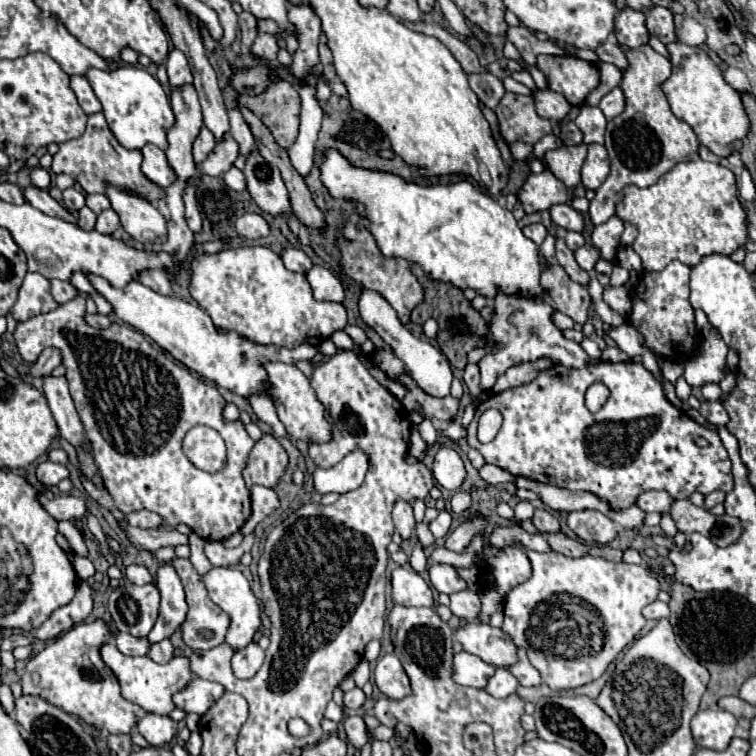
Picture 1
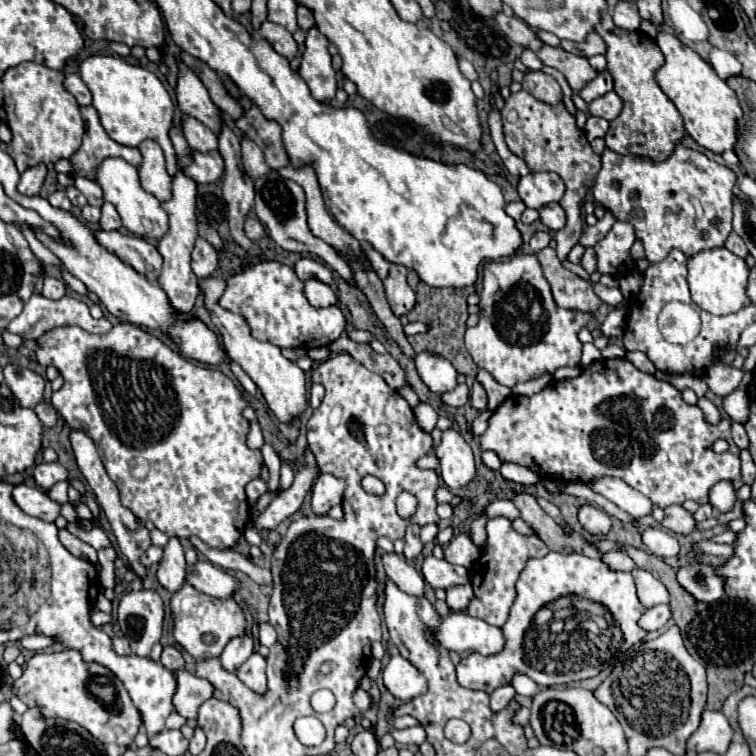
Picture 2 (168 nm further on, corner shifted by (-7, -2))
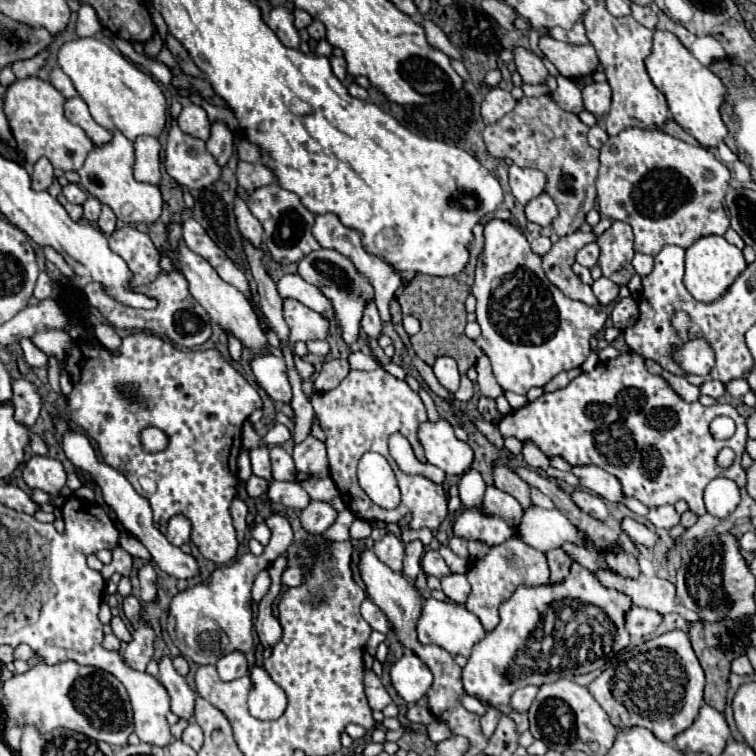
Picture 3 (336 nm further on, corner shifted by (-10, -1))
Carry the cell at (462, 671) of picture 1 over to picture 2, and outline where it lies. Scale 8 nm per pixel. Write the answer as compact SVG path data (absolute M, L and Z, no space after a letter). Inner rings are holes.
M549 551L545 557L539 559L529 559L525 569L521 571L521 577L517 581L517 597L515 603L511 605L509 619L503 625L503 635L505 635L505 649L497 655L483 657L479 653L473 653L457 665L457 675L459 675L459 685L467 689L479 689L485 693L493 693L497 687L505 685L511 681L513 673L523 671L527 673L539 687L557 687L557 685L569 685L575 681L591 679L603 671L611 663L611 659L617 655L619 647L629 649L635 643L643 641L647 635L639 627L641 615L647 611L643 603L639 603L637 591L635 591L635 581L631 579L631 573L627 571L613 571L607 563L601 559L589 559L579 553L555 553ZM567 597L571 599L571 607L565 609L553 609L553 619L547 625L537 625L535 623L535 613L541 607L551 605L553 601Z

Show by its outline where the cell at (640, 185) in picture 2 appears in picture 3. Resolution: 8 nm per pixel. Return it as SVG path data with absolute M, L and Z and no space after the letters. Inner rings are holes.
M626 128L616 136L610 136L600 148L600 176L596 180L600 212L610 220L622 220L632 226L634 250L656 256L664 246L674 244L688 248L702 236L722 236L730 218L724 208L724 196L728 190L730 170L714 158L714 154L702 146L686 144L660 128Z

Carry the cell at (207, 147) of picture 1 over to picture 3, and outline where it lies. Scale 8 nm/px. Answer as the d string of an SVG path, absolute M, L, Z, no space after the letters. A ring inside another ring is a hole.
M184 104L186 108L182 108L182 114L178 118L180 122L180 130L194 136L194 138L200 138L200 140L208 140L210 136L210 120L204 112L202 106L198 104Z

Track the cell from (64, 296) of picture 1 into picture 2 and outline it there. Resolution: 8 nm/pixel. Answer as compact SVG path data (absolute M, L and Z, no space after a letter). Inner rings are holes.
M45 277L45 285L43 285L41 293L49 299L61 299L61 297L65 297L65 283L55 277Z

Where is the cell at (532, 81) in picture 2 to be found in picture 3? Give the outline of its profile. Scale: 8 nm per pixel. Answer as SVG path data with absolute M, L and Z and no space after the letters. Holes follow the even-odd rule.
M518 46L514 48L514 64L518 74L522 76L524 82L528 84L542 84L548 78L548 70L544 62L530 50Z

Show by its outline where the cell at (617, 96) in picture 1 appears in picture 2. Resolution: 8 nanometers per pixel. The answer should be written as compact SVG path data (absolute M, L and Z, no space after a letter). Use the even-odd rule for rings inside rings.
M609 91L603 97L589 103L589 113L603 117L607 121L613 121L621 113L621 109L623 109L623 101L619 99L619 95L615 91Z

